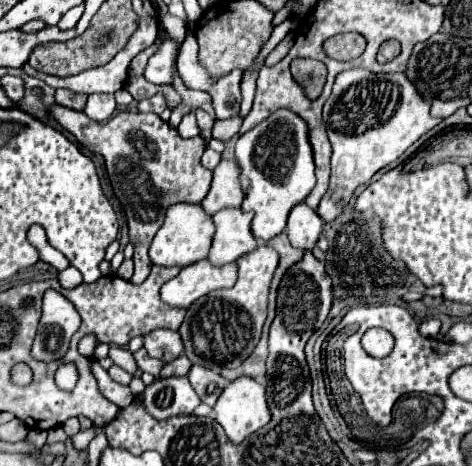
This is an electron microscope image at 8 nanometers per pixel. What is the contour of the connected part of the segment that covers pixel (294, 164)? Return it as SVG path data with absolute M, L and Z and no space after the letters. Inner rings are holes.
M288 107L276 109L268 119L240 135L236 143L236 163L240 167L240 185L244 191L242 209L254 213L252 233L260 241L272 239L284 231L290 209L304 201L316 185L308 123Z

